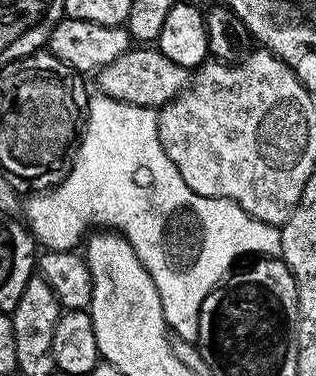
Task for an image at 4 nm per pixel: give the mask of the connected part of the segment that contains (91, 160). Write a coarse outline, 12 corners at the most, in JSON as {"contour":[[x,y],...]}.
{"contour":[[93,96],[71,170],[25,200],[49,252],[128,238],[169,330],[280,229],[191,191],[157,112]]}

